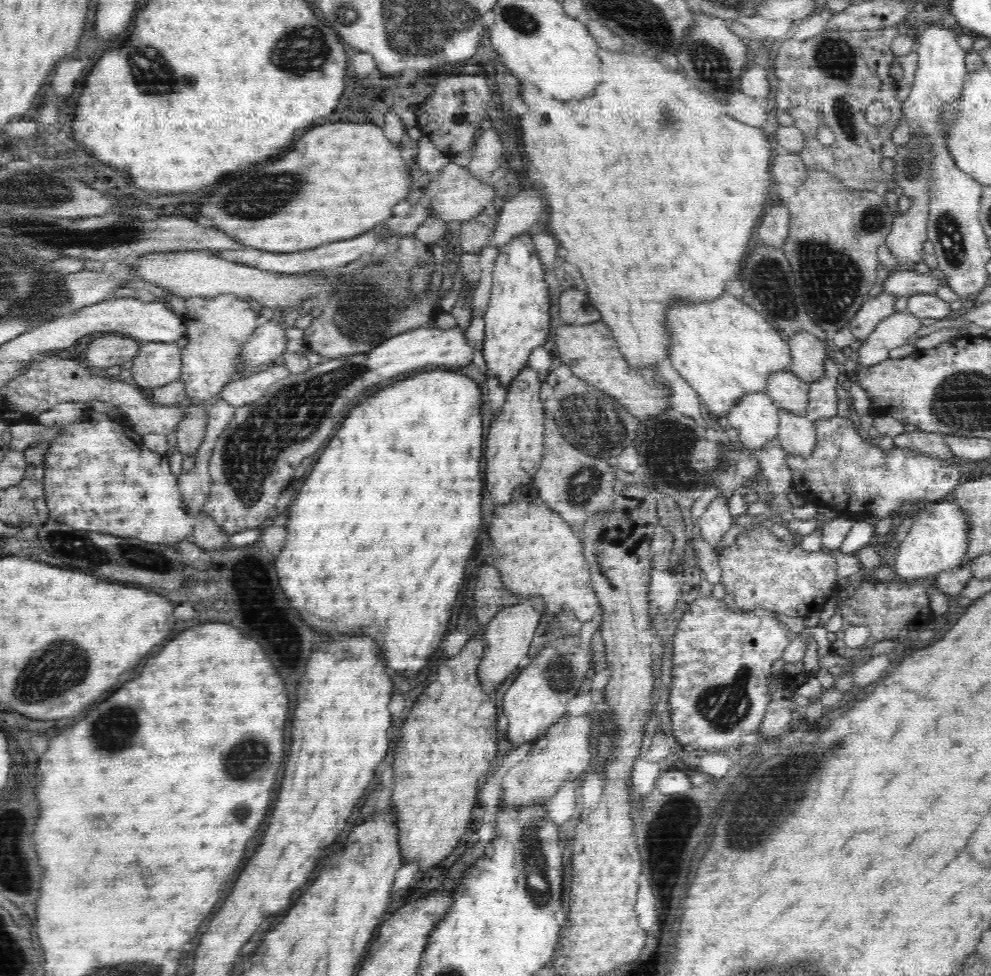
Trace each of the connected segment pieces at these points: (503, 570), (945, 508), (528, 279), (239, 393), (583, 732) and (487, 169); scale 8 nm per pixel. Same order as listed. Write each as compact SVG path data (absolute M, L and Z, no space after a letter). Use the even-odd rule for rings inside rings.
M531 481L522 482L512 496L514 500L506 506L496 508L496 518L490 526L492 536L492 558L493 566L499 570L501 581L504 586L519 598L522 603L525 599L543 597L546 599L546 609L540 617L539 625L535 630L535 638L529 648L528 658L522 662L527 664L529 658L541 650L545 642L552 637L565 637L583 630L584 624L599 614L600 605L597 604L596 593L592 588L592 579L588 561L584 558L583 546L580 546L581 538L572 532L572 528L556 514L552 512L540 498L536 484Z
M952 499L941 500L935 504L926 504L911 526L906 540L899 544L895 556L895 572L900 578L909 582L922 579L922 576L932 576L947 570L960 567L968 546L967 524L965 514L957 508Z
M520 234L512 238L500 250L492 272L493 285L485 312L485 335L482 355L486 362L486 377L496 377L502 388L517 378L521 368L526 366L536 346L546 344L550 328L550 300L548 283L542 276L542 263L534 243L528 236Z
M271 364L249 374L249 377L228 383L221 390L221 398L235 407L241 407L262 398L266 390L281 379L289 376L283 364Z
M589 710L586 714L581 717L562 717L555 725L552 725L548 730L548 734L538 739L536 744L533 744L532 752L515 764L511 766L506 771L504 775L504 780L502 781L502 790L504 790L504 795L506 795L506 799L508 801L516 803L516 807L518 803L522 802L532 802L533 799L540 798L552 798L560 788L562 788L562 784L564 782L572 782L572 780L576 780L578 776L582 776L584 772L588 772L586 768L590 766L590 762L592 762L592 733L596 731L594 728L593 719L590 719L591 710Z
M495 128L482 130L476 139L475 151L472 160L466 166L466 171L470 171L480 181L489 182L498 173L498 170L502 170L500 165L502 154L504 154L502 141Z

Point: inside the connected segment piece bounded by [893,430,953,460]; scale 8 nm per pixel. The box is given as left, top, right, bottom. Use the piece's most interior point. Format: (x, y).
(930, 444)

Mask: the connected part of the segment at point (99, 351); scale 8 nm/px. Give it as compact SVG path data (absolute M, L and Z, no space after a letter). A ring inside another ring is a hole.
M106 333L103 337L94 339L88 346L85 361L100 370L110 366L122 365L133 361L141 343L136 338L125 338L116 333Z

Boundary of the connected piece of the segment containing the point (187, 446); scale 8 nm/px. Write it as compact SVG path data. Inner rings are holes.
M203 403L190 410L176 428L177 450L183 456L195 456L204 440L208 418L208 406Z

